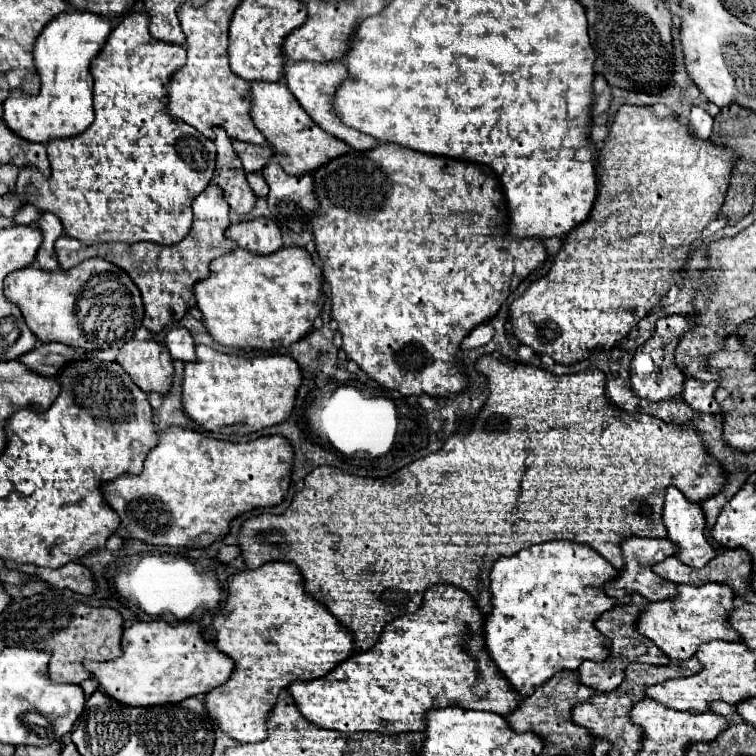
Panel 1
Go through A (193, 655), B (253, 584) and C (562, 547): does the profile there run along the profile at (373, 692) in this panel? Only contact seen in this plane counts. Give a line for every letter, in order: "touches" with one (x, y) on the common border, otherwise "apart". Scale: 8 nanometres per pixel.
A: apart
B: touches (324, 674)
C: touches (494, 662)

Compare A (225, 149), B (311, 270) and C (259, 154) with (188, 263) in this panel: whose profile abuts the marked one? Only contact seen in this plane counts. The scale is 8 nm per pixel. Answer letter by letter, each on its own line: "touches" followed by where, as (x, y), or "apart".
A: touches (223, 197)
B: touches (208, 274)
C: apart

